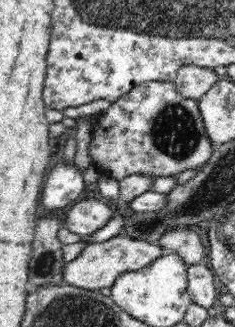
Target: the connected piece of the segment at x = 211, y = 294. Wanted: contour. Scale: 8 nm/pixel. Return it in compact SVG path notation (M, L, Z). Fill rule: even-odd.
M194 263L187 269L187 293L191 304L210 309L218 296L218 289L214 285L214 274L206 264Z

